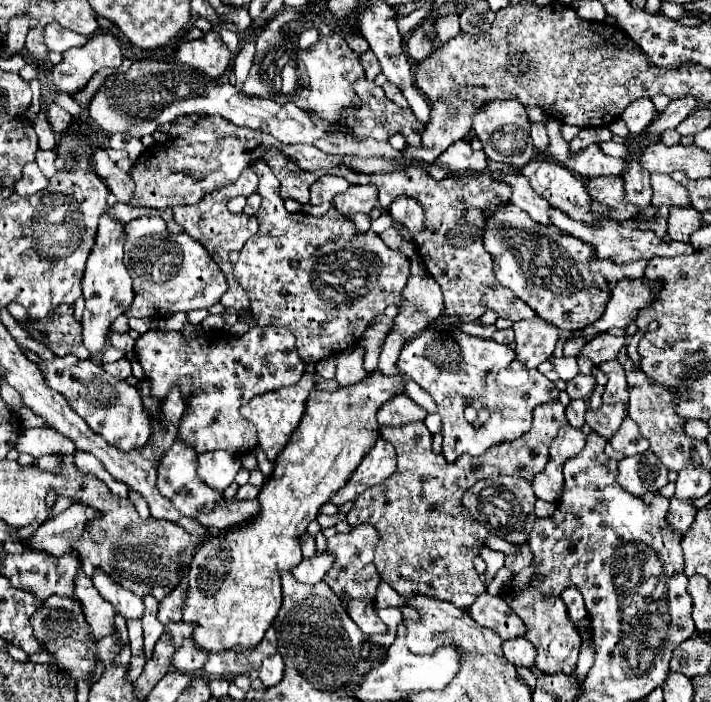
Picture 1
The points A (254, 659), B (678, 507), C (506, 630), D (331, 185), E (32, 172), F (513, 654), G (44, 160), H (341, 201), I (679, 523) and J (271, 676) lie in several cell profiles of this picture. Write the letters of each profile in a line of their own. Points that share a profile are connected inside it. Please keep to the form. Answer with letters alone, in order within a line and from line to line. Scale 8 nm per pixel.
A
B I
C
D
E
F
G
H
J

